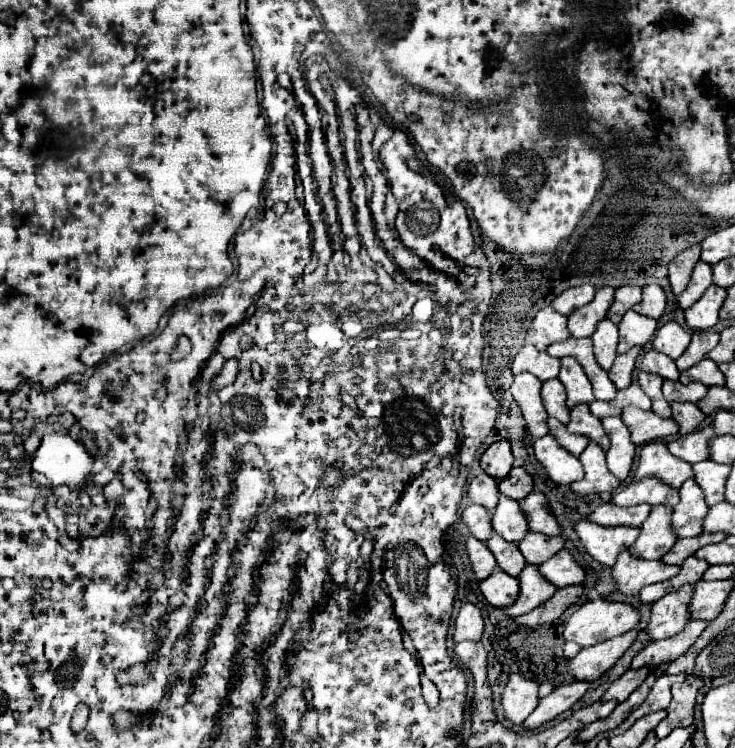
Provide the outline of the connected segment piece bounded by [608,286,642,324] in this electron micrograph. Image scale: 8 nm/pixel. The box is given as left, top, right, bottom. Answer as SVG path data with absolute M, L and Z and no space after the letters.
M622 286L616 290L616 300L614 304L610 306L608 310L608 318L614 322L614 324L620 324L622 316L634 306L638 304L642 298L642 288L640 286Z

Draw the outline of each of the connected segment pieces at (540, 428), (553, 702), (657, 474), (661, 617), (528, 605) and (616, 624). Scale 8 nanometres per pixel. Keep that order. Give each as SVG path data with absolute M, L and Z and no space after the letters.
M518 374L514 378L514 384L510 386L510 392L526 420L526 428L534 438L542 438L544 434L548 434L548 426L546 426L548 414L542 404L540 388L542 382L532 374Z
M572 682L572 684L564 684L558 686L552 694L548 694L546 698L540 700L540 704L534 708L534 712L522 722L522 726L526 730L536 730L542 724L554 720L558 714L570 710L582 696L584 692L590 688L588 682Z
M650 442L642 448L634 480L658 478L666 486L678 490L684 480L692 478L692 466L668 452L664 442Z
M682 586L654 602L648 624L650 640L674 636L688 624L688 598L692 598L692 586Z
M530 564L524 566L524 570L518 576L518 582L520 582L518 600L512 606L504 608L504 612L512 618L532 612L536 606L546 602L556 592L556 586L548 584L548 580L544 580L542 574L538 574L536 566L530 566Z
M604 598L582 604L566 622L564 640L572 640L582 648L604 642L612 636L620 636L636 628L640 614L622 602Z

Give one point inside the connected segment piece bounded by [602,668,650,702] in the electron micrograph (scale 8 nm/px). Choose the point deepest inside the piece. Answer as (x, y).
(620, 690)

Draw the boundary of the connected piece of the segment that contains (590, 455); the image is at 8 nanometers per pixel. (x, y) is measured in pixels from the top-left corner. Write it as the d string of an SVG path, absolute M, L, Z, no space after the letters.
M590 442L586 446L586 450L580 454L580 462L584 466L586 476L580 482L572 482L570 488L576 494L600 494L600 492L612 492L614 488L618 488L618 478L608 470L606 460L604 460L604 452L600 450L600 446L596 446L594 442Z

